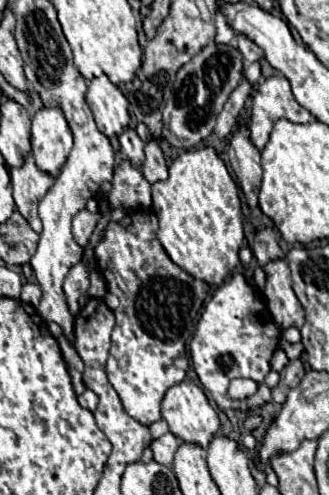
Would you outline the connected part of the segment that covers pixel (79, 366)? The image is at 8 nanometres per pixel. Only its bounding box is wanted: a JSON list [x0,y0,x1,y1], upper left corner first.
[57,335,85,393]

